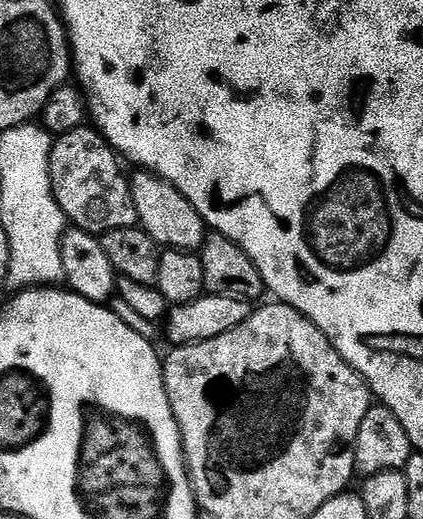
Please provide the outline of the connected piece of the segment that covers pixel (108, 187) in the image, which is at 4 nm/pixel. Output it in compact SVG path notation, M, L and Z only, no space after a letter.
M85 125L59 136L50 153L50 185L58 209L71 226L94 236L114 229L137 226L129 176L124 176L122 160L95 126Z

